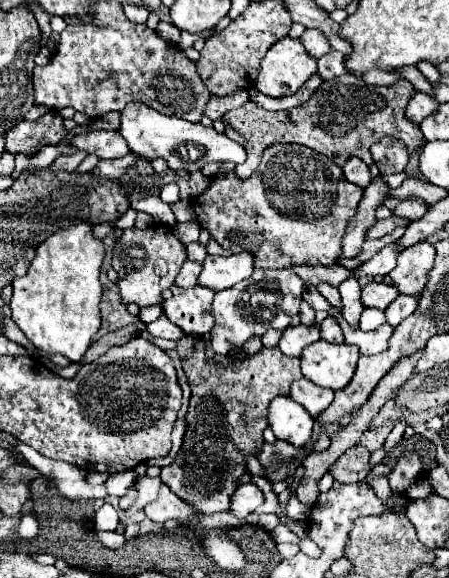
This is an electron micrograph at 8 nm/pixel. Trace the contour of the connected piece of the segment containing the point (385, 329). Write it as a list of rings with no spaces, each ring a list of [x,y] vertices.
[[[347,323],[341,325],[343,333],[345,333],[345,343],[349,345],[359,345],[361,355],[377,355],[383,353],[389,345],[389,339],[393,335],[391,325],[383,323],[379,329],[375,331],[361,331],[361,329],[351,329]]]

